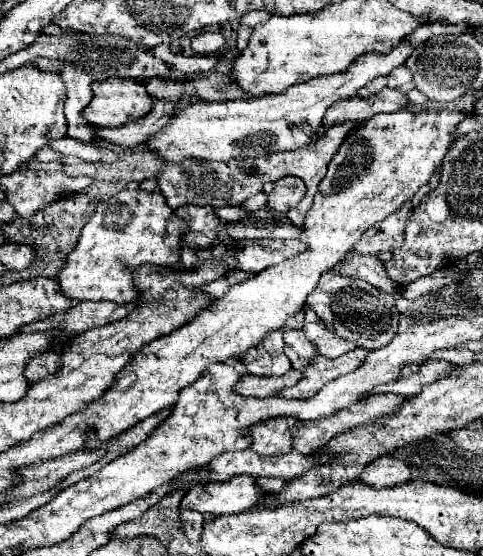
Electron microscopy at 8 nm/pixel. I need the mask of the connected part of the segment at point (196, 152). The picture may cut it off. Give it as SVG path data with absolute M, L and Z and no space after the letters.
M424 30L406 36L388 54L362 54L346 72L322 76L290 86L278 96L262 96L262 100L232 100L232 102L196 102L178 112L160 132L148 138L148 146L168 162L182 162L186 158L200 160L232 160L248 156L266 156L266 152L298 150L310 144L314 130L322 124L324 112L338 100L352 98L370 80L390 74L402 66L412 54L412 46L426 40Z

